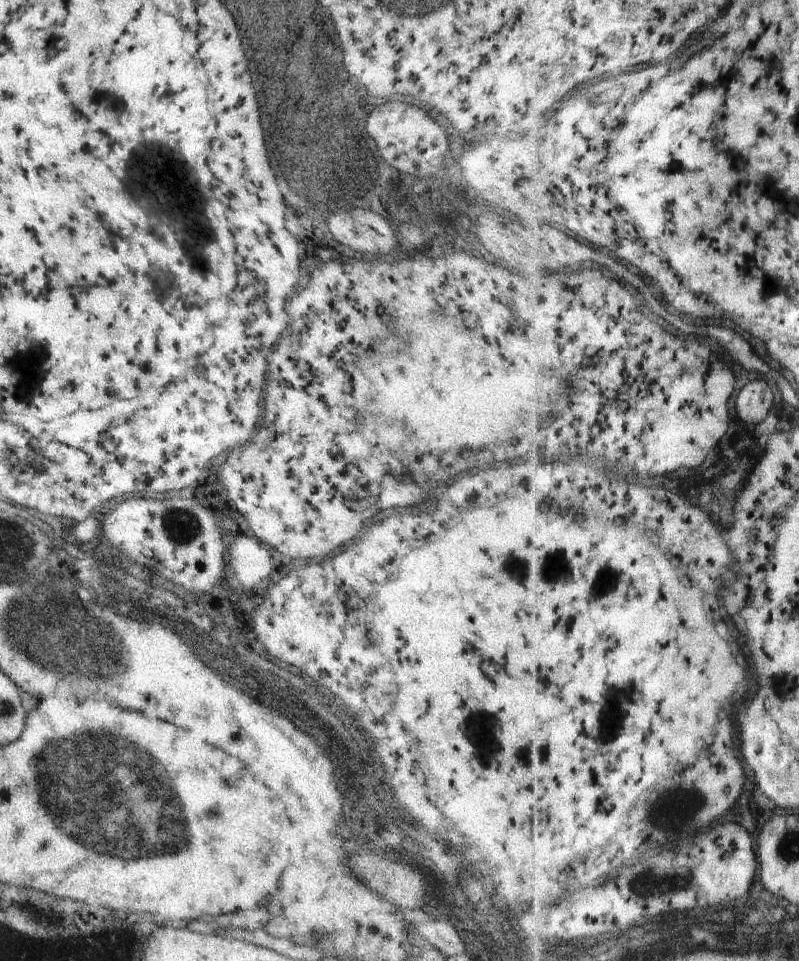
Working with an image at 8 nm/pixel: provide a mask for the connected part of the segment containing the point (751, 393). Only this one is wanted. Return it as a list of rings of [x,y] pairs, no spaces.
[[[754,380],[744,388],[738,404],[740,404],[742,420],[750,424],[760,424],[772,412],[774,390],[766,380]]]

